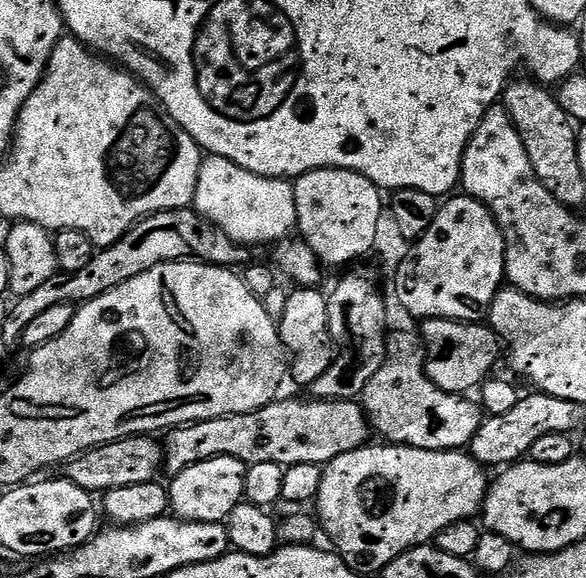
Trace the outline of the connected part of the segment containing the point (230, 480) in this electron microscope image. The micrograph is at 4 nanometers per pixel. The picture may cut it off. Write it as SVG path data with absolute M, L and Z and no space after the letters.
M219 456L198 462L171 477L168 488L170 512L177 520L190 522L224 522L244 500L244 473L246 465L238 458Z

